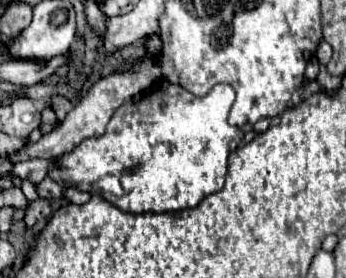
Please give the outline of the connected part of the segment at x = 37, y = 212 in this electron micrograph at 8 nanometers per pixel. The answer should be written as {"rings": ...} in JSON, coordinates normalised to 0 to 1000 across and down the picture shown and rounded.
{"rings":[[[121,712],[98,719],[98,727],[81,741],[81,755],[75,755],[75,777],[69,777],[75,820],[92,820],[92,813],[98,813],[110,791],[121,791],[121,784],[139,784],[139,777],[145,777],[145,763],[150,763],[150,748],[145,748],[145,734],[139,734],[133,719],[121,719]]]}

